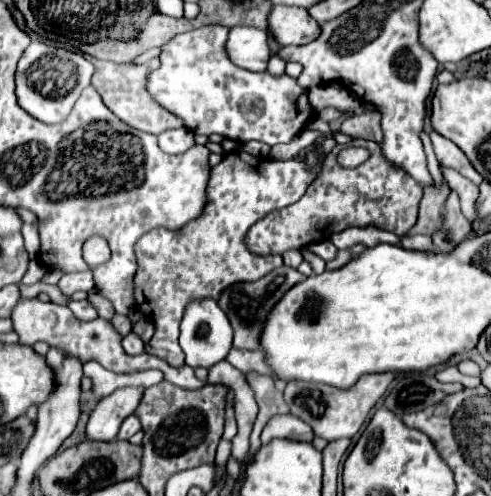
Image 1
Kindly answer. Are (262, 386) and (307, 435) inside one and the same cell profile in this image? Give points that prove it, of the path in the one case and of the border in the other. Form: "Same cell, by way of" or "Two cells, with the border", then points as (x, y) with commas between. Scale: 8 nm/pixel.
Two cells, with the border (262, 446), (260, 436), (265, 425), (273, 417), (289, 413)

